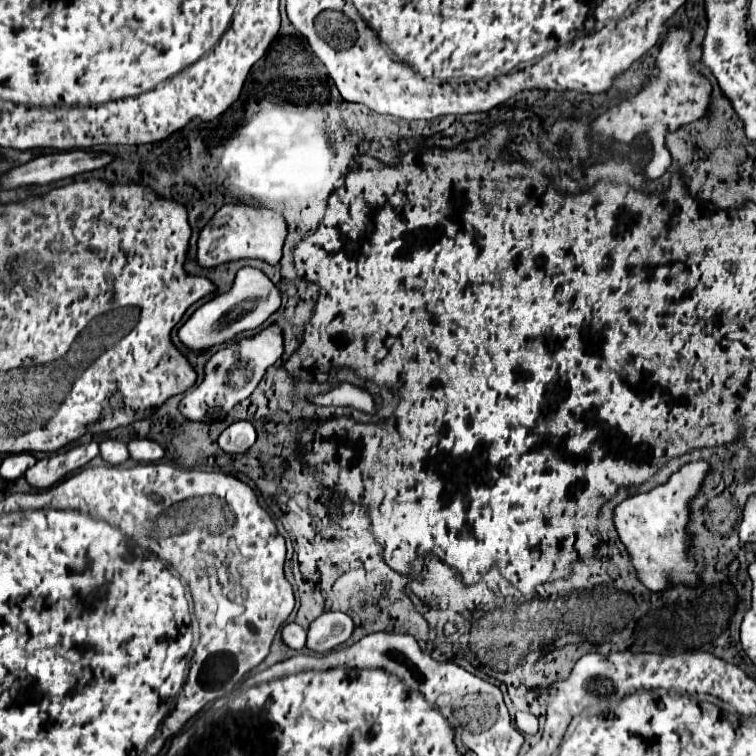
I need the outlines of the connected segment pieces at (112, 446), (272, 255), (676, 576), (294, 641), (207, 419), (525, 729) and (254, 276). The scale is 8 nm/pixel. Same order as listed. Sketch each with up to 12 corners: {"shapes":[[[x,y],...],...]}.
{"shapes":[[[115,439],[99,443],[101,457],[107,463],[125,463],[127,445]],[[223,205],[199,235],[197,265],[281,261],[275,211]],[[707,463],[633,495],[613,521],[641,581],[697,585],[685,525]],[[301,625],[283,627],[283,641],[295,651],[305,649],[307,631]],[[279,327],[217,351],[179,411],[215,423],[283,353]],[[533,713],[515,715],[521,733],[537,733],[537,717]],[[253,267],[177,331],[203,351],[261,327],[279,289]]]}

